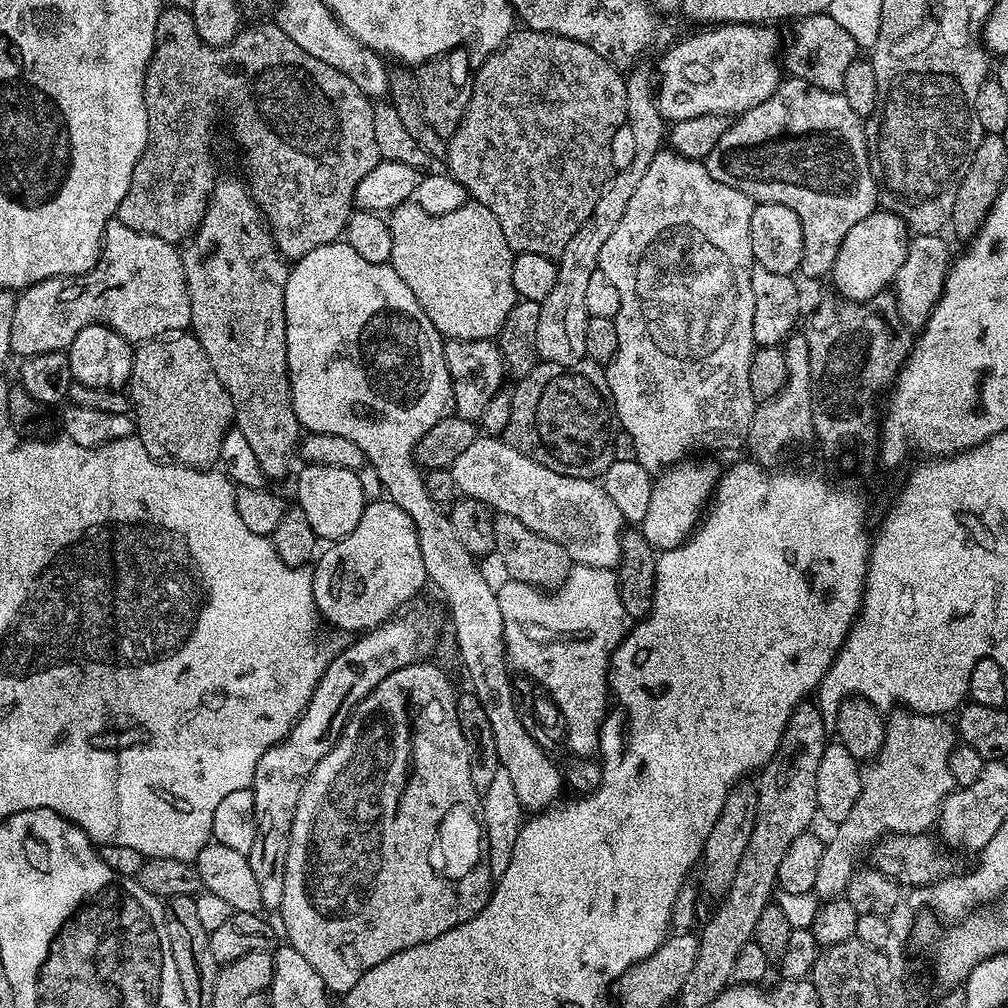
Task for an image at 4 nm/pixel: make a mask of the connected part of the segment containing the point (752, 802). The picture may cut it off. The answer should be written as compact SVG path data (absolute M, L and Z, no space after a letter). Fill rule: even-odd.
M741 782L730 790L726 802L722 806L722 814L718 814L718 822L714 822L714 830L710 830L710 838L704 840L704 854L700 872L699 891L719 902L730 890L730 882L734 882L734 874L738 870L738 862L742 862L742 854L746 854L746 846L750 842L750 834L754 834L756 821L756 789L755 783Z

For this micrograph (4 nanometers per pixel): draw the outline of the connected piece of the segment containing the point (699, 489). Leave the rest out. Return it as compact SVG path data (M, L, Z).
M689 458L671 465L655 477L650 506L646 509L646 518L642 525L644 536L653 549L677 548L699 525L706 505L713 499L716 481L722 475L722 468L708 460L711 459Z

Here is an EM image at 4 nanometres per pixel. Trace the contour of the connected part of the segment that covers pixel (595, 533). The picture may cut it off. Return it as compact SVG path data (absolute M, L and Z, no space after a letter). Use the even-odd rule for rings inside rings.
M487 434L477 435L472 445L459 458L454 458L450 471L457 489L467 499L483 500L497 513L505 512L510 514L510 518L518 518L522 526L530 526L530 530L542 534L542 538L558 542L558 546L562 546L562 550L566 550L566 554L575 563L611 569L619 565L620 538L626 531L626 521L618 506L610 502L610 494L606 494L603 483L570 478L566 474L554 474L554 470L546 470L546 466L534 462L534 458L522 455L503 439Z

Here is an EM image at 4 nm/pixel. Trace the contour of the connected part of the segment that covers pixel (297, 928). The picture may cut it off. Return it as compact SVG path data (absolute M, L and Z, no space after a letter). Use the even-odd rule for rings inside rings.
M421 662L406 666L402 670L394 670L394 674L390 674L390 678L382 678L382 682L378 682L378 686L374 686L374 690L370 694L366 694L363 702L352 711L351 718L346 722L338 742L330 750L330 754L326 754L326 758L322 758L322 762L318 762L318 766L314 766L314 774L310 774L310 778L306 778L306 786L302 786L302 794L298 798L298 810L294 814L294 826L290 834L290 850L286 858L286 874L284 875L286 887L282 889L282 906L278 910L278 916L284 923L284 932L288 935L287 943L294 950L298 950L298 954L302 954L302 958L306 958L306 962L310 962L310 966L314 966L314 970L318 970L322 982L332 994L349 992L354 986L354 982L358 982L358 978L362 978L362 974L366 974L366 970L378 966L378 962L386 962L386 958L406 950L410 946L418 946L428 940L438 938L438 934L446 934L446 930L474 918L474 914L478 914L488 905L488 899L492 896L494 875L488 862L485 862L476 874L472 874L466 880L466 904L462 904L462 892L456 886L456 882L452 882L448 878L446 858L444 858L442 844L440 844L444 824L438 818L444 812L452 812L454 808L464 808L468 812L480 812L481 793L477 792L474 783L470 780L471 754L468 752L466 738L463 737L462 730L459 729L459 720L455 717L457 689L452 689L447 674L438 665L432 663ZM374 776L380 778L380 782L382 782L382 796L378 800L378 804L382 806L382 812L372 810L368 818L380 820L384 824L384 837L386 837L388 845L388 856L386 856L388 858L388 874L385 873L383 866L378 865L378 860L372 858L376 867L369 871L364 880L365 884L371 886L370 892L369 894L357 894L354 890L347 892L344 886L344 878L346 879L352 865L352 851L351 849L346 850L346 837L352 836L352 832L360 828L360 784L374 782Z

